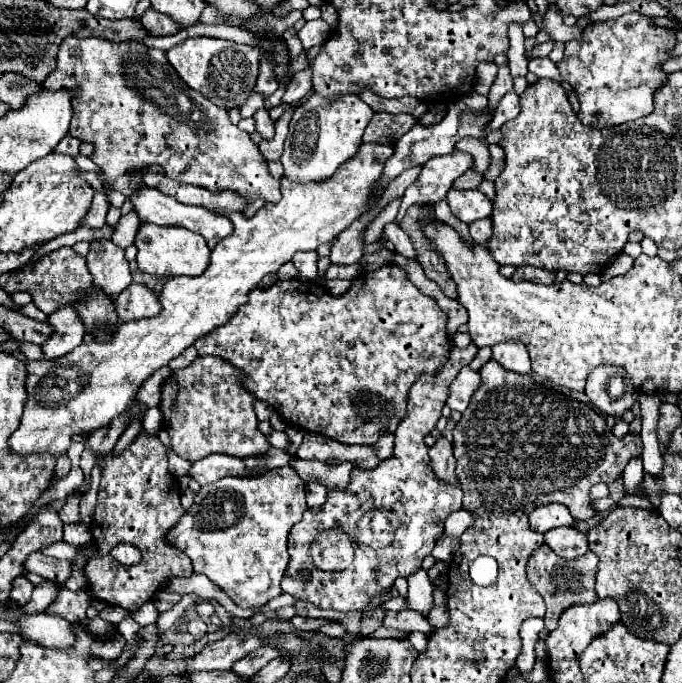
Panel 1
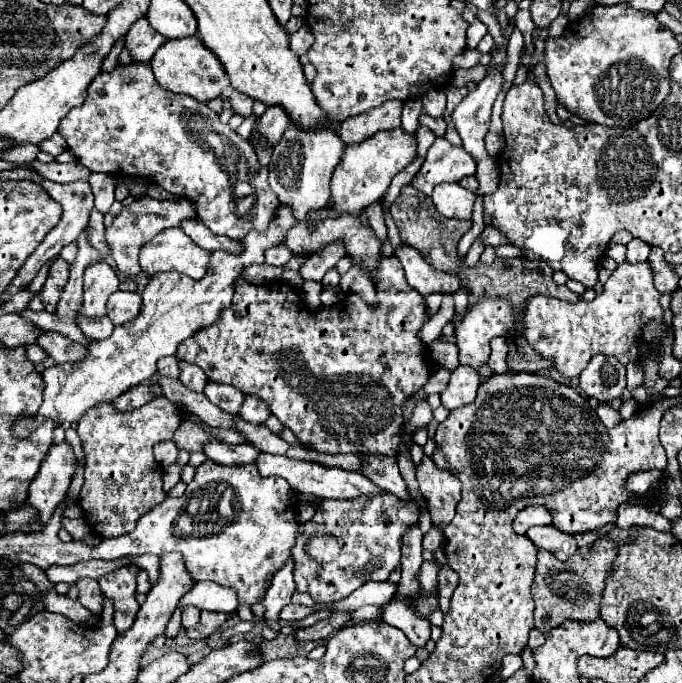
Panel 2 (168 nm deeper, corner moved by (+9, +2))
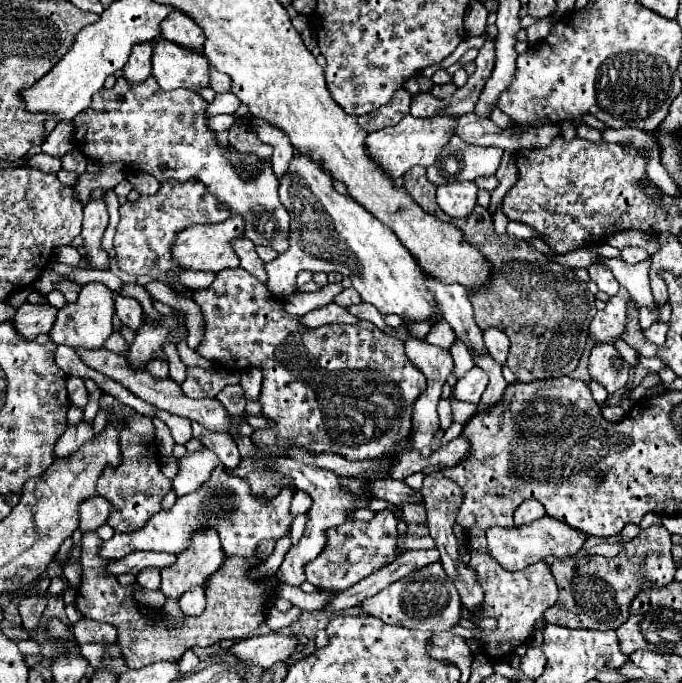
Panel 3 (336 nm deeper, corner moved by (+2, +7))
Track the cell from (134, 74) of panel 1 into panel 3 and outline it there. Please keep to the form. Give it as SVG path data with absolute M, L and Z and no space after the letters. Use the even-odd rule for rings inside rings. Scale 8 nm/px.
M151 76L149 80L145 80L143 84L131 84L131 82L127 82L125 78L119 78L111 90L105 90L105 88L99 90L99 92L93 96L91 106L89 106L87 110L83 110L81 114L75 116L75 120L73 120L73 126L75 126L75 144L77 144L79 150L83 150L85 156L97 160L99 164L123 162L123 164L127 166L127 170L131 170L131 172L147 172L147 174L155 176L159 182L167 182L167 180L189 180L191 176L199 178L199 180L205 182L207 188L219 198L221 204L229 206L233 214L241 214L241 216L243 216L243 220L245 220L245 238L249 238L255 246L269 246L269 248L275 248L277 254L283 254L283 252L289 248L289 212L285 210L285 206L281 204L281 200L279 200L279 196L277 196L277 186L279 186L279 182L277 182L277 178L273 176L271 166L265 166L265 168L259 172L257 178L253 178L253 180L249 180L249 182L243 182L243 180L239 178L239 172L229 164L229 160L227 160L227 156L225 156L225 154L231 152L233 148L221 148L221 146L217 146L217 142L215 142L215 132L211 132L211 130L207 128L207 120L209 120L209 118L205 116L205 108L207 108L207 102L205 102L197 92L193 92L193 90L183 90L183 88L181 88L181 90L163 92L163 90L155 84L155 78L153 78L153 76Z

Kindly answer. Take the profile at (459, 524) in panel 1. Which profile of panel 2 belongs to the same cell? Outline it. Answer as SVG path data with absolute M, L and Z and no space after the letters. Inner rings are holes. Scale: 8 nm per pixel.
M436 525L424 535L424 549L428 549L428 551L432 551L432 553L436 553L438 551L438 547L442 545L442 541L444 541L444 531L442 529L436 529Z

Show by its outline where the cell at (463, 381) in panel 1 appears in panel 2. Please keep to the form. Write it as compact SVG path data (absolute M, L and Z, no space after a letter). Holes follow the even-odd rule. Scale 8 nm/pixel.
M460 365L452 373L448 387L440 393L442 405L452 411L452 409L458 409L466 403L472 403L476 397L478 385L480 385L480 377L478 377L476 369L468 369L466 365Z

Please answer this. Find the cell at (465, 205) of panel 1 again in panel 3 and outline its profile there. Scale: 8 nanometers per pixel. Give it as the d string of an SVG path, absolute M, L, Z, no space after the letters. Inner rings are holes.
M453 182L437 188L437 204L451 218L465 218L473 212L477 200L475 182Z

